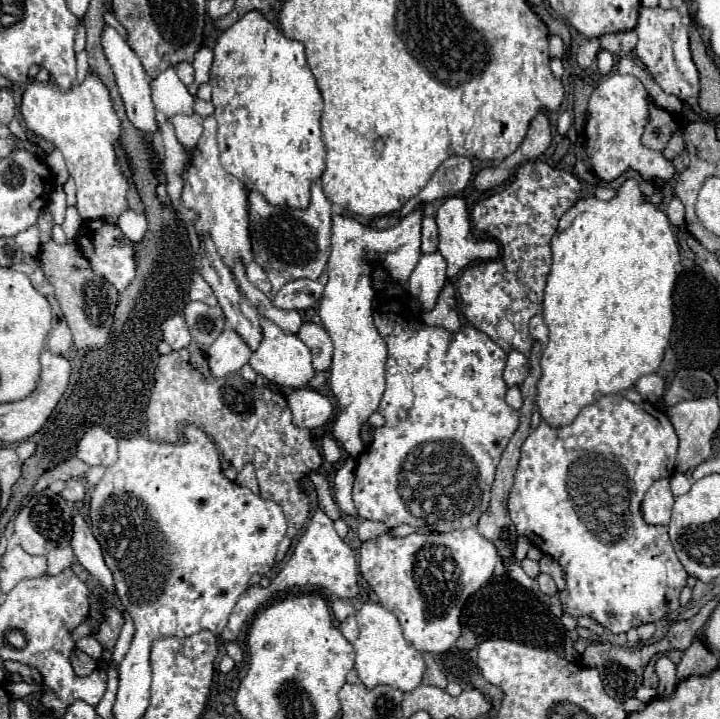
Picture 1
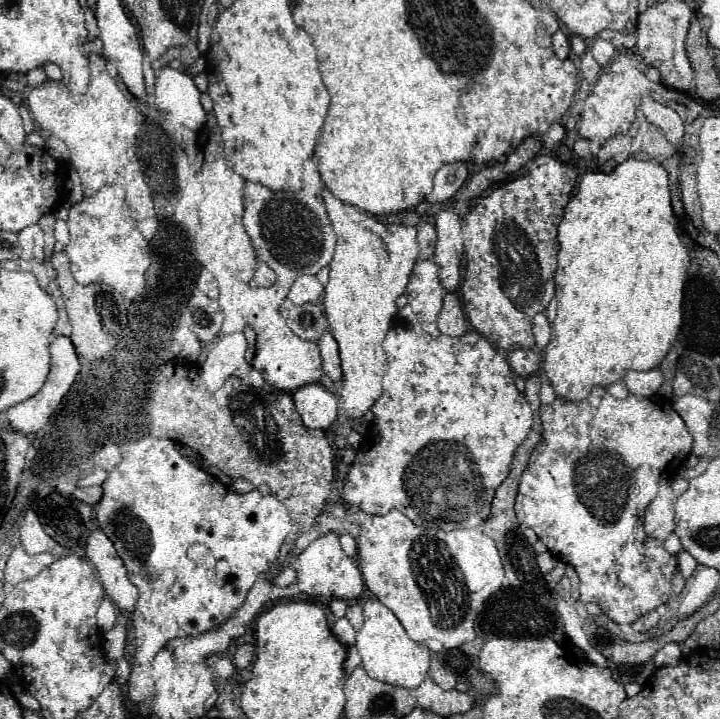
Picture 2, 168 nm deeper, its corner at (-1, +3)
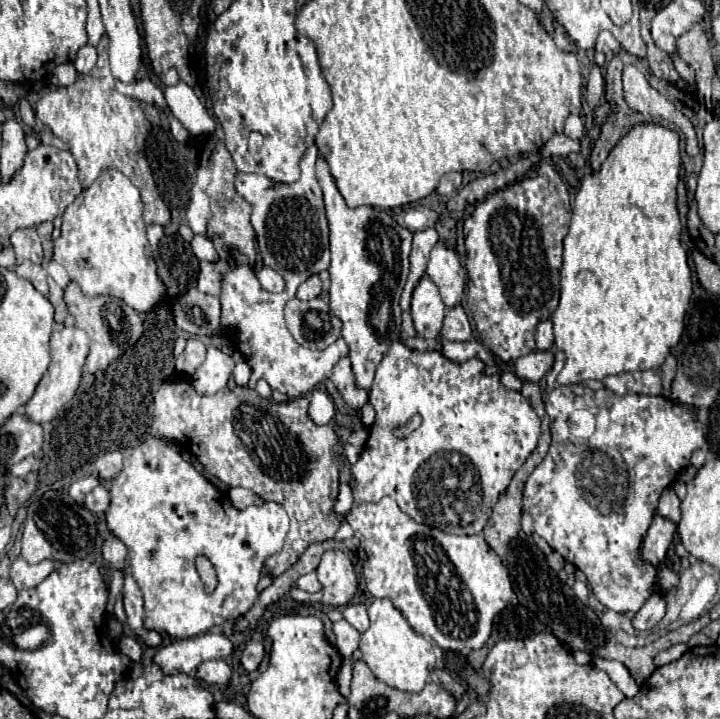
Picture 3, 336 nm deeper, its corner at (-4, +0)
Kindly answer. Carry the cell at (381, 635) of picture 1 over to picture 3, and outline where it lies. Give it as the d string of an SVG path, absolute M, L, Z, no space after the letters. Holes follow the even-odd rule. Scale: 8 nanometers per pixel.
M376 599L368 607L368 617L370 617L370 627L366 633L362 633L360 651L370 671L376 675L376 679L386 683L388 687L410 691L410 693L420 693L424 685L428 683L428 677L436 663L432 645L424 637L412 631L408 621L392 605L390 599Z

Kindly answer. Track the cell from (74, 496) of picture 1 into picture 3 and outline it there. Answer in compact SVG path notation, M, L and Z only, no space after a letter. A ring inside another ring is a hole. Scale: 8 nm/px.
M104 485L94 487L94 489L86 495L84 505L86 505L92 513L104 513L104 511L108 509L108 505L110 505L110 493L108 493L108 489L106 489Z

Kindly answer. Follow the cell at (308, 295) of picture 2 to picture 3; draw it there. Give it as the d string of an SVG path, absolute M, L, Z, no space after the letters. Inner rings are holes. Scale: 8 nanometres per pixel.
M312 275L308 281L304 281L300 287L298 287L298 293L296 297L302 299L302 301L308 301L308 299L316 299L322 291L322 283L320 283L320 277L318 275Z

